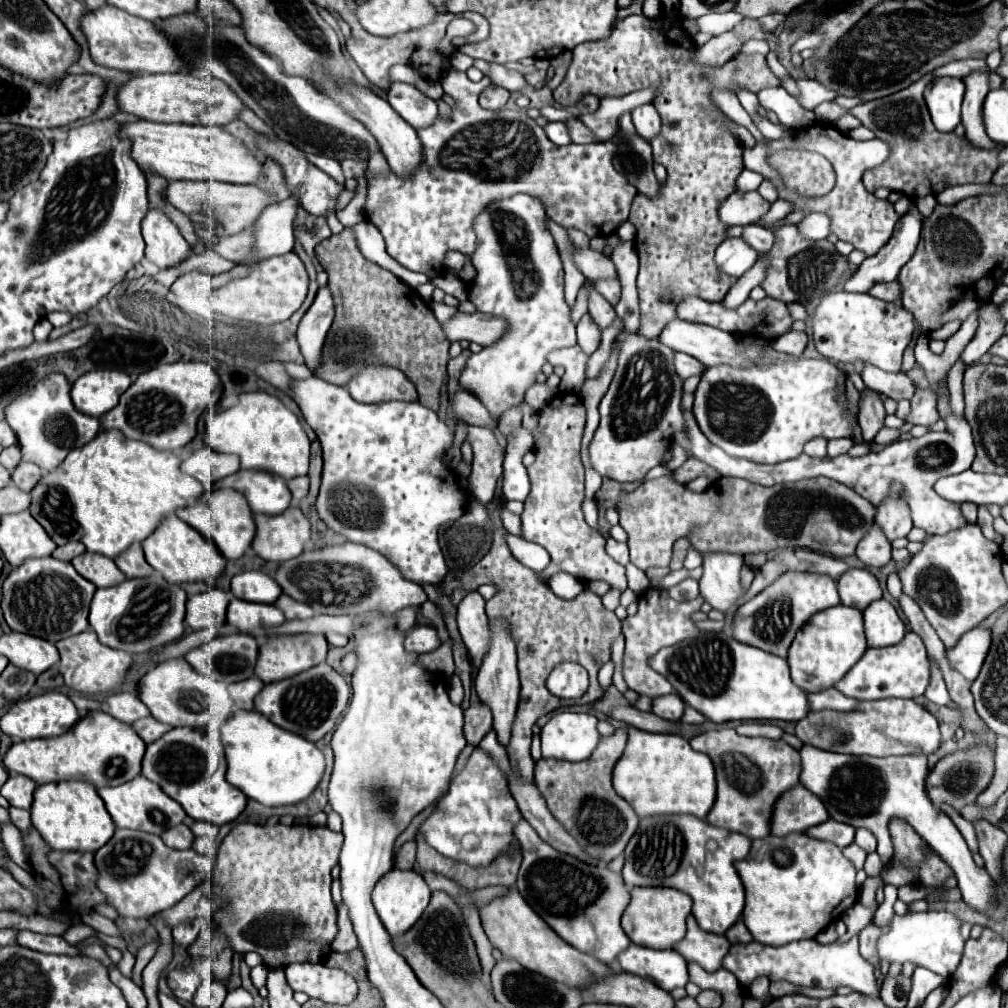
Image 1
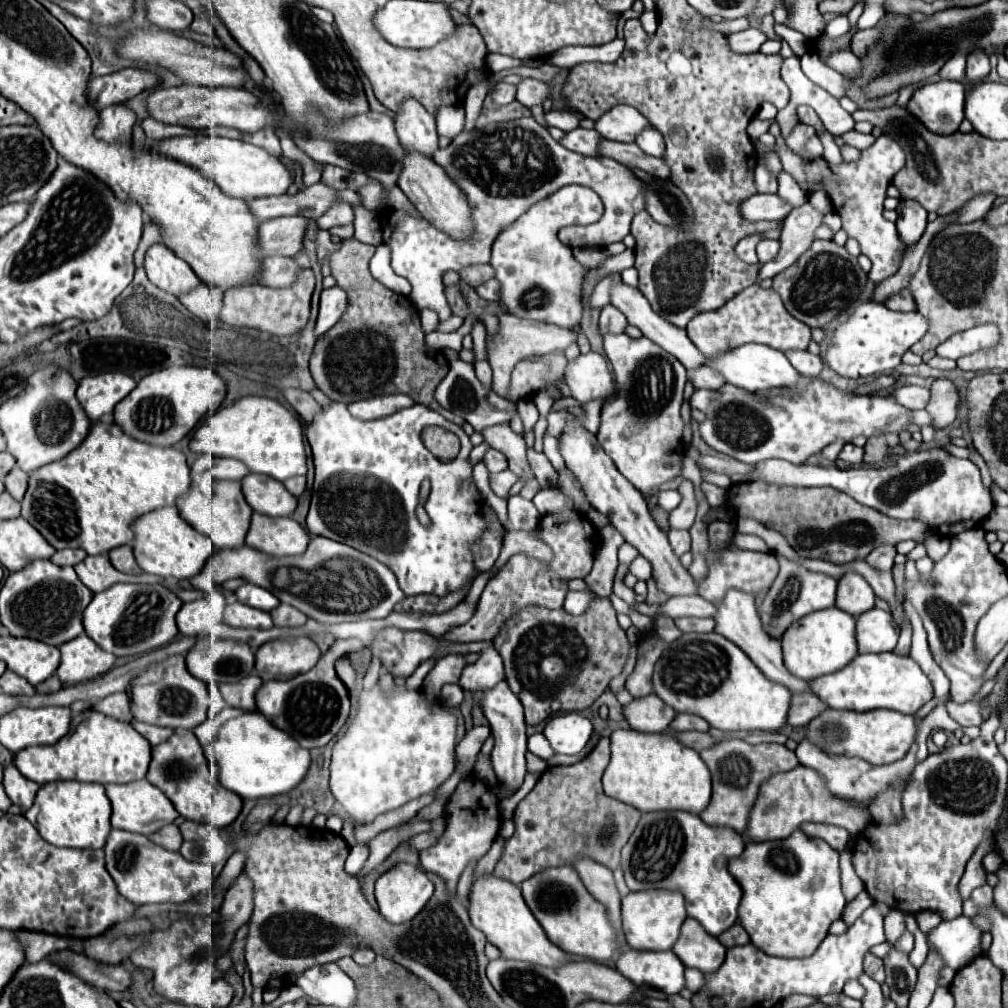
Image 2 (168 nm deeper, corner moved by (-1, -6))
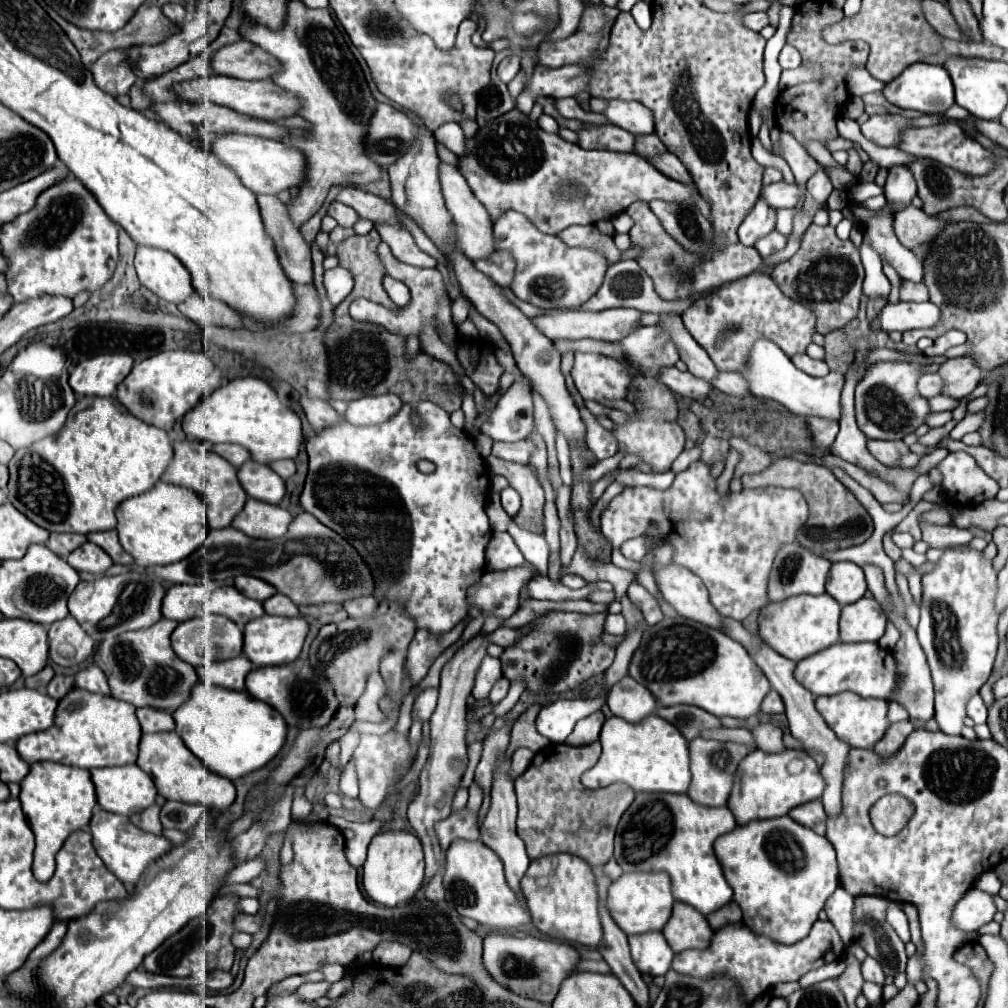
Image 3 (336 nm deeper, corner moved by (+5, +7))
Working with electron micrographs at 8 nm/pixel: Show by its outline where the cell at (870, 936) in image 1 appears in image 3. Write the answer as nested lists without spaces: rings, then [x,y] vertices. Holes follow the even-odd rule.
[[[866,957],[866,959],[864,959],[864,963],[862,963],[862,977],[864,977],[866,981],[874,981],[874,983],[878,983],[878,985],[884,983],[882,967],[880,967],[880,963],[878,963],[876,959],[872,959],[872,957]]]

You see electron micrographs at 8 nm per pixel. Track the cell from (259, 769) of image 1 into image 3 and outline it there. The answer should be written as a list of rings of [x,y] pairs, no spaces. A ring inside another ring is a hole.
[[[198,683],[192,691],[190,699],[174,713],[176,733],[180,733],[188,749],[214,773],[236,781],[262,769],[282,751],[288,727],[276,709],[248,697],[244,691],[236,693],[204,683]]]

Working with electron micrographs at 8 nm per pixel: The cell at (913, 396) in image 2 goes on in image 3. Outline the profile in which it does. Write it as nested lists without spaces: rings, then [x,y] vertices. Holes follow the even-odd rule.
[[[938,373],[922,375],[916,385],[918,385],[918,393],[922,393],[922,397],[934,397],[934,395],[942,393],[942,379]]]

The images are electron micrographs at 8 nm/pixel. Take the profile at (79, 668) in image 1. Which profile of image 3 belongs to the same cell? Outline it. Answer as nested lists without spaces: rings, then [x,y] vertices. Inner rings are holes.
[[[72,617],[56,621],[48,629],[50,659],[62,667],[74,667],[84,663],[92,653],[96,643]]]

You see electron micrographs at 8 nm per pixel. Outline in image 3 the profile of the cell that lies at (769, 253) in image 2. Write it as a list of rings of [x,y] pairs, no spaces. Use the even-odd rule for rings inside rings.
[[[772,231],[772,233],[764,235],[760,241],[756,241],[754,247],[758,249],[758,253],[760,253],[762,257],[768,257],[770,253],[780,251],[780,249],[786,247],[786,237],[784,237],[782,233],[778,233],[778,231]]]

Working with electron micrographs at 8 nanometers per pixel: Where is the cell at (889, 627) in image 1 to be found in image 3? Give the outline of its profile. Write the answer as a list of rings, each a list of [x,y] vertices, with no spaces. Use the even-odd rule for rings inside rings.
[[[862,597],[856,603],[842,607],[840,639],[844,643],[854,641],[878,641],[886,631],[886,613],[876,599]]]

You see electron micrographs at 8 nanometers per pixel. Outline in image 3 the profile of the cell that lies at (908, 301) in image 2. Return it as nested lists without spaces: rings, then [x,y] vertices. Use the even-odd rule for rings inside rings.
[[[902,281],[900,283],[900,301],[928,301],[928,289],[924,283]]]

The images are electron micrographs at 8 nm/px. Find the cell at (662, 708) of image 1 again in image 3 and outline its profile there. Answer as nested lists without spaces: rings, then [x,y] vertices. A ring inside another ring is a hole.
[[[624,677],[612,687],[606,703],[616,717],[622,717],[630,723],[638,723],[652,715],[658,705],[656,697],[652,697],[652,693],[632,677]]]

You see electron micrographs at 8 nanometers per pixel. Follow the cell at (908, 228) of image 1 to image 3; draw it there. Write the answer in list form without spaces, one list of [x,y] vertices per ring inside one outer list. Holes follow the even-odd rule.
[[[896,165],[890,169],[884,185],[884,195],[894,211],[902,211],[912,205],[912,199],[916,197],[916,181],[908,167]]]

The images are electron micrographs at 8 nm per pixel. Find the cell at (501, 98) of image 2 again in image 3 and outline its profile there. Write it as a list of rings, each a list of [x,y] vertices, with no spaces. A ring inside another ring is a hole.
[[[518,57],[504,59],[504,61],[498,65],[498,77],[500,77],[500,81],[510,83],[510,81],[516,77],[518,69],[520,69],[520,59],[518,59]]]

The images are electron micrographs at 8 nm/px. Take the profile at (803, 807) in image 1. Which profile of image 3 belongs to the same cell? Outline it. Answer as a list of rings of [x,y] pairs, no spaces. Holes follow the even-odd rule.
[[[756,749],[738,767],[734,789],[728,799],[728,809],[734,813],[738,825],[746,825],[754,819],[772,819],[788,815],[796,805],[820,799],[826,789],[826,781],[820,773],[820,765],[802,749],[786,749],[782,753],[764,753]]]

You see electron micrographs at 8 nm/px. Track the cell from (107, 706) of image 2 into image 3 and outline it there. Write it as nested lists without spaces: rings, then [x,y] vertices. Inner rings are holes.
[[[88,665],[86,669],[76,673],[76,687],[86,689],[90,693],[100,693],[100,695],[110,695],[110,685],[104,675],[96,665]]]

